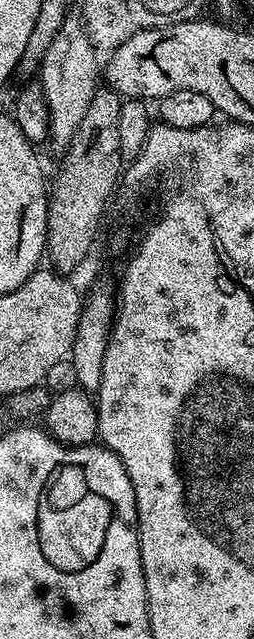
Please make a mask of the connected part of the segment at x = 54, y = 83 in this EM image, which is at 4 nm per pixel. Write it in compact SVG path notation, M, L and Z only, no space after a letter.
M66 24L58 30L51 48L41 57L39 81L49 105L49 138L60 148L68 147L99 86L99 62L89 35L80 25Z

